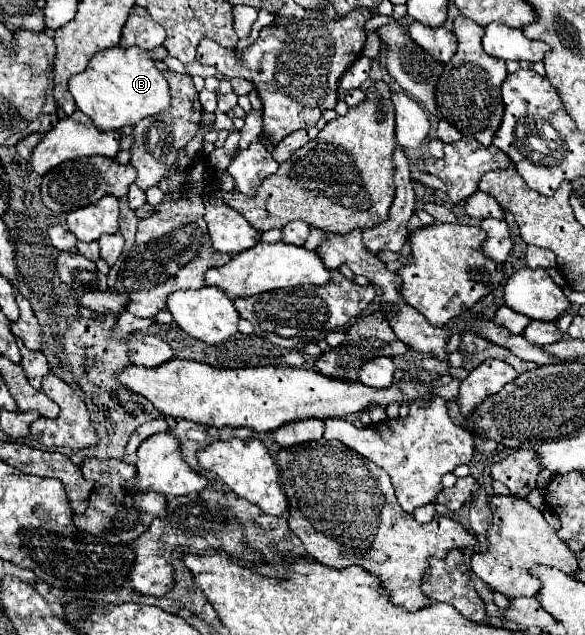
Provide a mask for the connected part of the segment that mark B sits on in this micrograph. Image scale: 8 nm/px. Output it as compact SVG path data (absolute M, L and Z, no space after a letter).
M108 47L98 51L82 73L70 77L68 89L76 101L76 107L102 131L136 125L140 119L156 115L170 105L168 81L156 69L156 63L148 51L142 51L140 47Z

